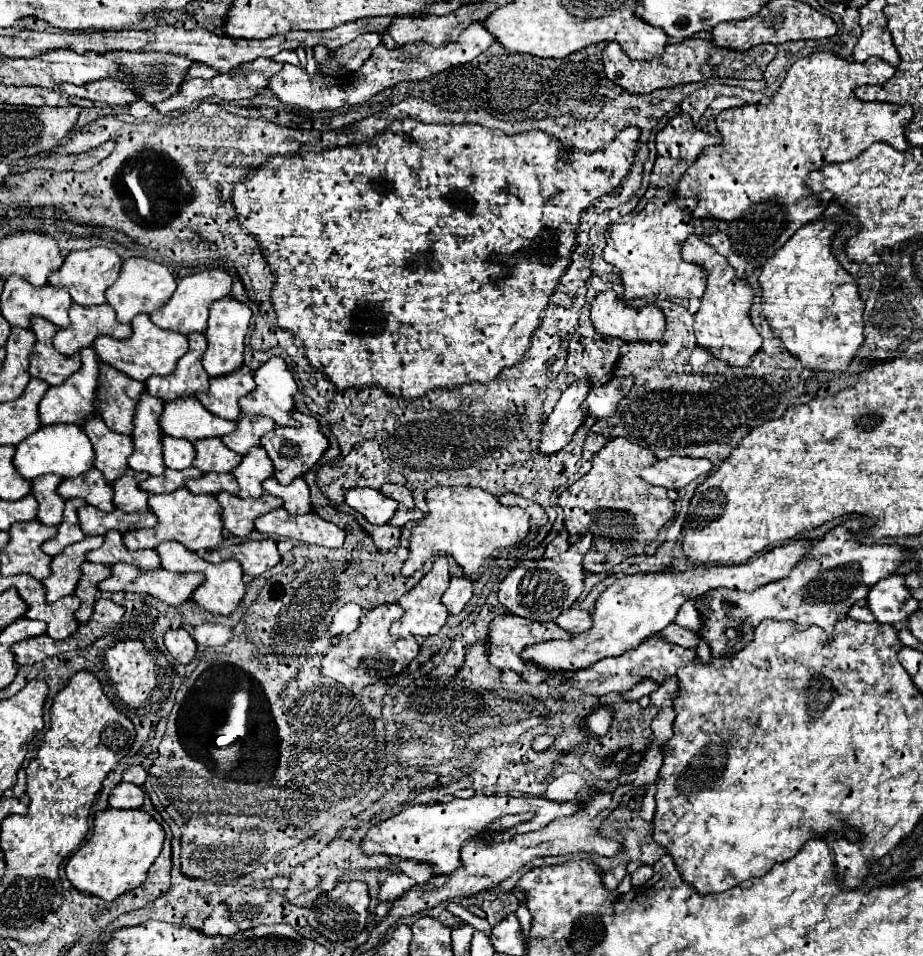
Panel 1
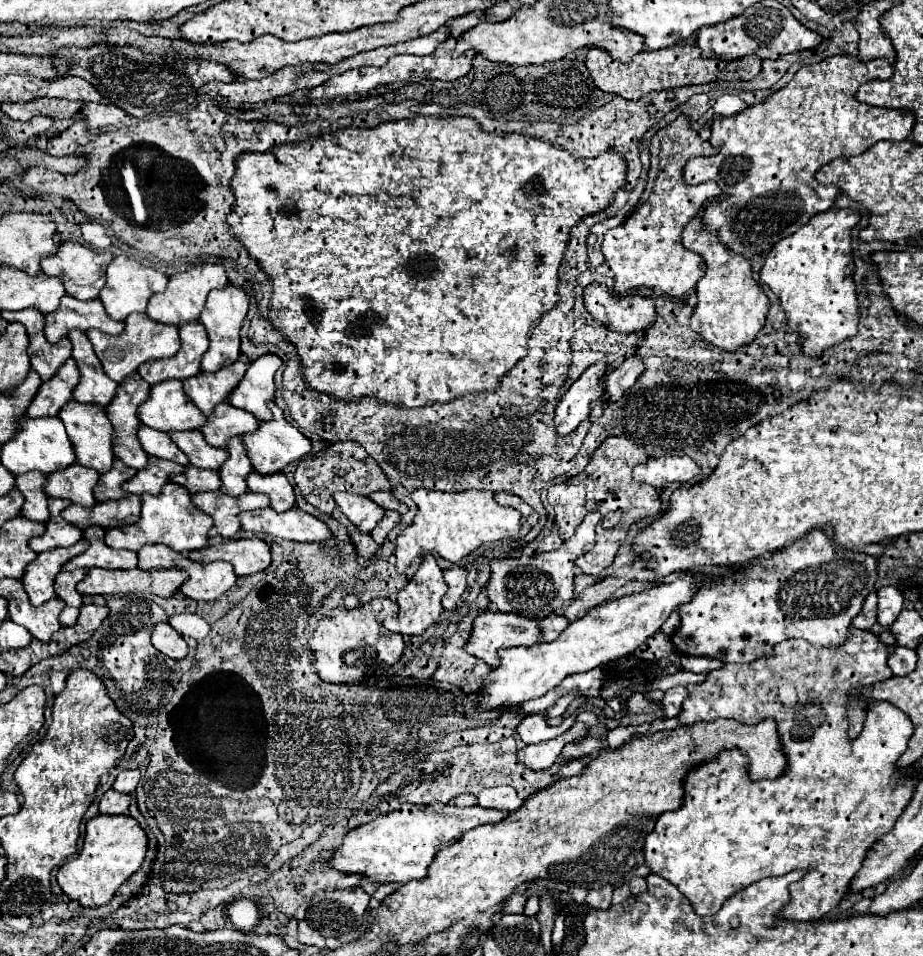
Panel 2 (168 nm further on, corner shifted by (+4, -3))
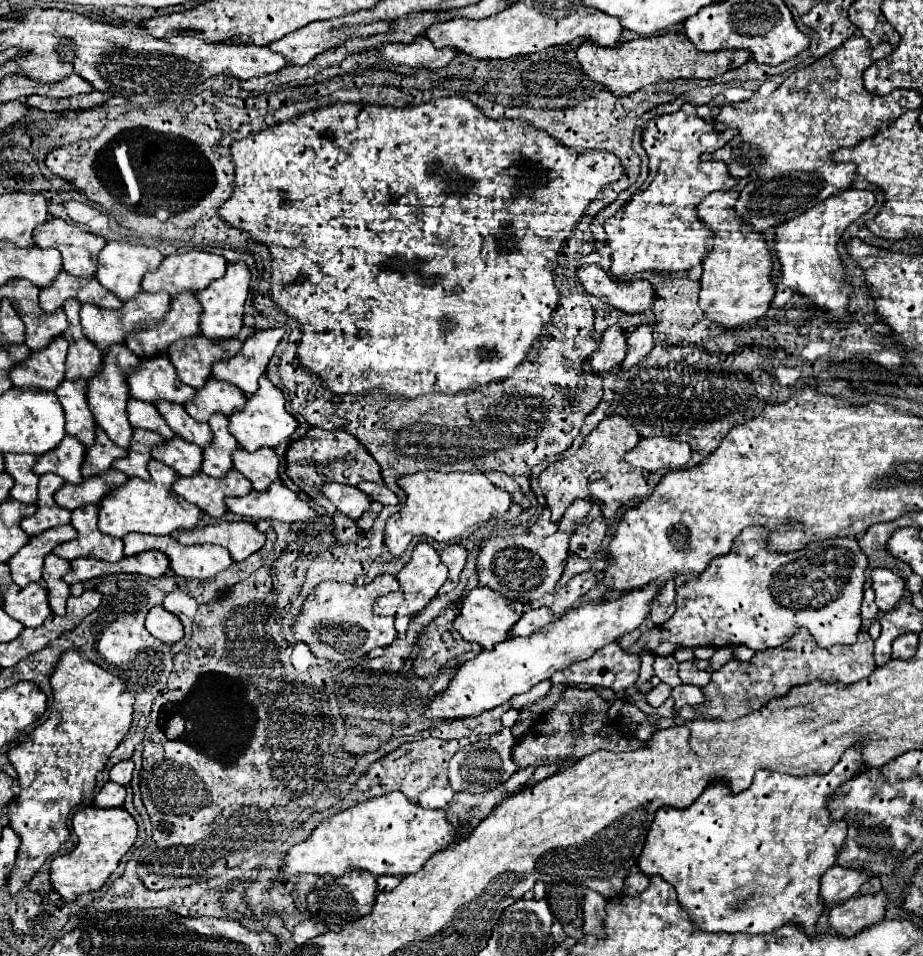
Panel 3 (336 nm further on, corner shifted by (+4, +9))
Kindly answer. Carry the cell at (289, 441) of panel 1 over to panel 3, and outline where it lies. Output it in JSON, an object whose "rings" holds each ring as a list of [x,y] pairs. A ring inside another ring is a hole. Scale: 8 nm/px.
{"rings":[[[267,376],[259,378],[259,390],[251,396],[247,396],[247,402],[241,410],[235,410],[229,416],[229,432],[235,436],[241,448],[255,452],[255,448],[275,448],[279,442],[287,440],[297,428],[297,420],[287,414],[285,410],[285,396],[283,392],[273,386],[273,382]]]}

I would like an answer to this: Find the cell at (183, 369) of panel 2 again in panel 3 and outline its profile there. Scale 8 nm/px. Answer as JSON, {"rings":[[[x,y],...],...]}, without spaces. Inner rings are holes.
{"rings":[[[183,292],[171,298],[171,308],[163,322],[131,332],[125,338],[125,346],[139,358],[163,354],[169,350],[171,342],[199,334],[199,316],[201,304],[197,296],[193,292]]]}

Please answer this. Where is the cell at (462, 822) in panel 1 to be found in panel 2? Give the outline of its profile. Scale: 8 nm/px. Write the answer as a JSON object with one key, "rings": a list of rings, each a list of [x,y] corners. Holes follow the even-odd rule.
{"rings":[[[403,804],[387,816],[351,830],[343,838],[343,844],[337,848],[329,864],[331,868],[347,874],[365,874],[365,878],[371,882],[407,884],[411,880],[421,880],[427,876],[427,868],[441,848],[457,842],[467,830],[479,824],[499,822],[505,816],[507,812],[503,810],[491,810],[479,804],[467,808],[447,804],[441,810],[435,810],[433,806]]]}

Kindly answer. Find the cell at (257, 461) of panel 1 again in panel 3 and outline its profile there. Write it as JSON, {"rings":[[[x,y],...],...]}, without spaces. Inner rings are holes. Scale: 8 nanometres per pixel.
{"rings":[[[213,414],[207,422],[213,430],[211,444],[203,450],[203,466],[201,470],[207,476],[225,476],[225,472],[231,470],[231,452],[233,448],[239,448],[235,438],[231,436],[227,428],[227,418],[223,414]]]}

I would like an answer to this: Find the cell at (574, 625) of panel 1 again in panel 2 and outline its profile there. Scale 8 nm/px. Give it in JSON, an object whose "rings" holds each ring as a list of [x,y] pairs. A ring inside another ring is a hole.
{"rings":[[[547,616],[547,620],[541,620],[541,632],[543,632],[543,642],[553,642],[559,638],[559,634],[567,628],[569,620],[565,616]]]}

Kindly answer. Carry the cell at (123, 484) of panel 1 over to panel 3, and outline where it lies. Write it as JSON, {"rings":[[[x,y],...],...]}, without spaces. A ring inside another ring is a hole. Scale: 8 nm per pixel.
{"rings":[[[95,426],[95,444],[85,450],[85,460],[81,464],[81,474],[85,478],[97,476],[99,472],[105,472],[111,468],[111,462],[117,458],[123,458],[127,454],[125,448],[117,446],[107,438],[103,428]]]}

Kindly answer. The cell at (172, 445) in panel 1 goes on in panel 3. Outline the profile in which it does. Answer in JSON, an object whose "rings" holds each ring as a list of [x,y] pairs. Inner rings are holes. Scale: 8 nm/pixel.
{"rings":[[[129,398],[129,402],[127,402],[127,416],[129,416],[131,426],[135,426],[135,428],[159,432],[165,440],[169,440],[173,436],[173,430],[159,416],[159,412],[157,412],[157,408],[153,404]]]}

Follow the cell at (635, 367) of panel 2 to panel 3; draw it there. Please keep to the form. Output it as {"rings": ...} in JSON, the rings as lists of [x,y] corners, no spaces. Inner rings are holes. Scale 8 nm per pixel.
{"rings":[[[637,326],[627,338],[627,346],[629,346],[627,358],[621,364],[623,370],[635,366],[639,360],[643,360],[651,352],[651,348],[653,348],[653,328],[651,326]]]}

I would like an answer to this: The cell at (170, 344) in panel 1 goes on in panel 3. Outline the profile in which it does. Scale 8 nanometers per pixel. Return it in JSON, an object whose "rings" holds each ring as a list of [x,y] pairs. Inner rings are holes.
{"rings":[[[139,292],[133,300],[123,302],[123,306],[119,310],[105,310],[99,308],[95,304],[83,304],[81,306],[81,326],[85,336],[97,344],[101,350],[107,350],[111,344],[123,342],[125,336],[133,330],[133,328],[141,328],[141,326],[153,326],[159,324],[159,320],[167,314],[169,310],[169,302],[171,296],[167,292]]]}

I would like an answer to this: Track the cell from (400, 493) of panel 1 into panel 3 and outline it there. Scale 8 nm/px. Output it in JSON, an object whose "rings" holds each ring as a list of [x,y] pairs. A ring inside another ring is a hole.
{"rings":[[[361,482],[361,484],[357,484],[357,488],[359,488],[361,492],[365,492],[373,502],[381,502],[383,506],[387,506],[387,504],[399,504],[397,496],[395,496],[395,494],[393,494],[385,484]]]}

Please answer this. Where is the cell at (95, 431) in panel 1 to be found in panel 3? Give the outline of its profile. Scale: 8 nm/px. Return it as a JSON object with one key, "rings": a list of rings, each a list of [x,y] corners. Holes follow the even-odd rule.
{"rings":[[[85,378],[63,380],[63,384],[59,384],[55,394],[65,410],[67,434],[75,436],[85,446],[91,446],[93,438],[95,438],[95,420],[93,420],[93,414],[87,406],[85,388],[87,388]]]}

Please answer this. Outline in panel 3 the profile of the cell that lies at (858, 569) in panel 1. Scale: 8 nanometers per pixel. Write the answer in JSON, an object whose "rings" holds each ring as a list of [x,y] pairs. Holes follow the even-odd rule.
{"rings":[[[759,526],[745,528],[733,542],[729,554],[717,556],[707,564],[701,576],[675,576],[675,614],[661,626],[655,626],[643,634],[631,648],[625,652],[643,654],[651,652],[655,656],[671,656],[679,648],[697,648],[697,646],[747,646],[755,652],[777,648],[785,644],[799,628],[807,628],[809,634],[817,640],[821,648],[835,644],[853,644],[861,630],[861,600],[863,600],[863,582],[867,556],[857,548],[857,540],[849,538],[831,538],[823,542],[813,542],[807,548],[793,554],[773,554],[765,548],[767,530]]]}

